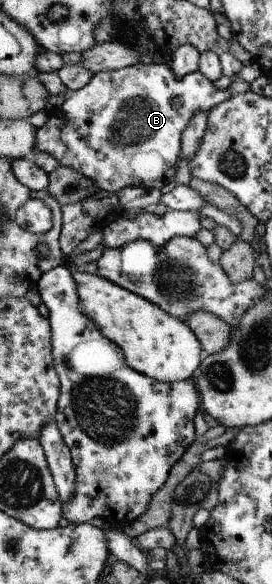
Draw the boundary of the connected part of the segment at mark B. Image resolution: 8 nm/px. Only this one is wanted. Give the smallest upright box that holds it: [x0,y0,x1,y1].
[34,61,232,194]

